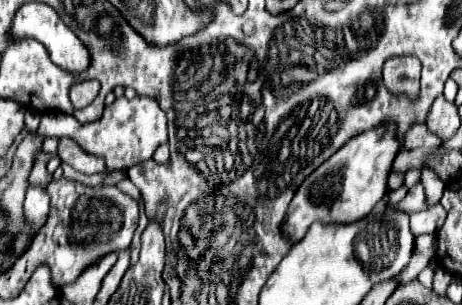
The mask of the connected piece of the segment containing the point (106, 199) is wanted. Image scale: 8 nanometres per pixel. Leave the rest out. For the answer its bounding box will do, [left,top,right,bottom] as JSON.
[18,179,138,287]

